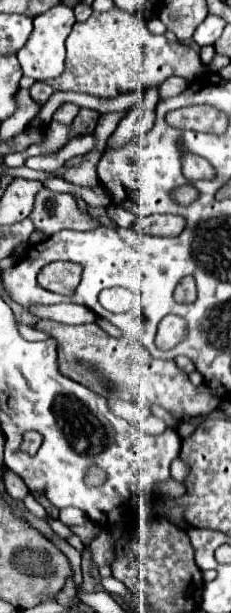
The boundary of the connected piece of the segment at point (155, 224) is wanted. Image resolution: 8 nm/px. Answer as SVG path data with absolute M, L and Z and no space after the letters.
M149 215L135 221L133 229L145 235L163 235L163 237L175 237L183 231L185 221L181 215Z

